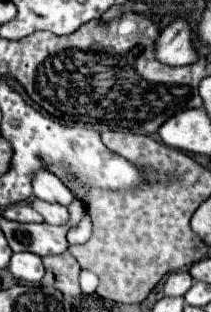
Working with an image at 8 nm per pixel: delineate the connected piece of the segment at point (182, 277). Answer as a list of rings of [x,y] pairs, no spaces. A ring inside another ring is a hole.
[[[186,270],[172,272],[168,276],[168,280],[164,282],[164,294],[166,296],[184,296],[192,284],[194,284],[194,280]]]

